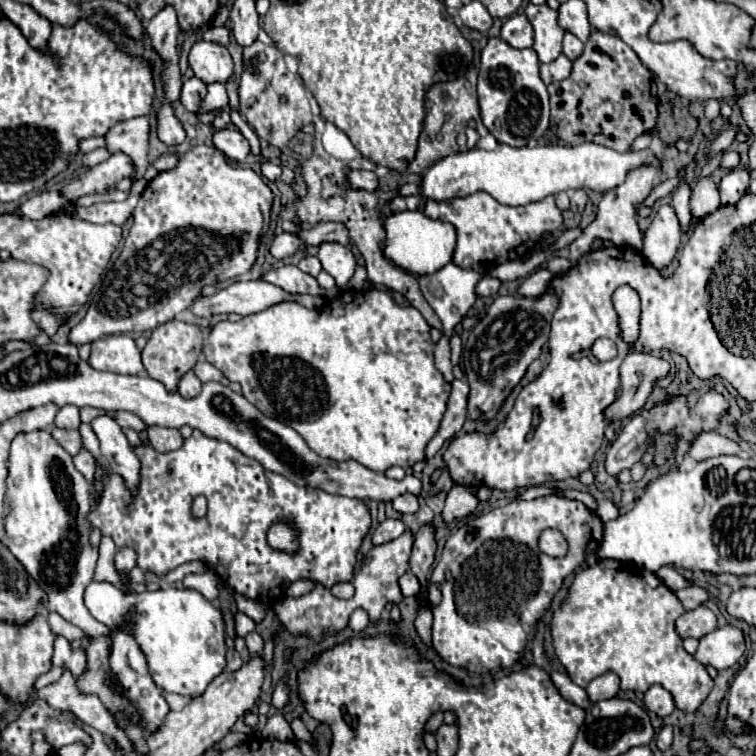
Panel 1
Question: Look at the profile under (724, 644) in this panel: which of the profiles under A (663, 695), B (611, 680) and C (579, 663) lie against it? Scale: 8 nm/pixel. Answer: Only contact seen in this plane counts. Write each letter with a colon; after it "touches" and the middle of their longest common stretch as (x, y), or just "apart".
A: apart
B: apart
C: touches (699, 661)

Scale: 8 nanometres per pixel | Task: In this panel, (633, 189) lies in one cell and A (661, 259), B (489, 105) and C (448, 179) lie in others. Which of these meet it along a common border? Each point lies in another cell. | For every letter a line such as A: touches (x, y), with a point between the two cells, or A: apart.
A: touches (642, 242)
B: apart
C: touches (627, 174)

